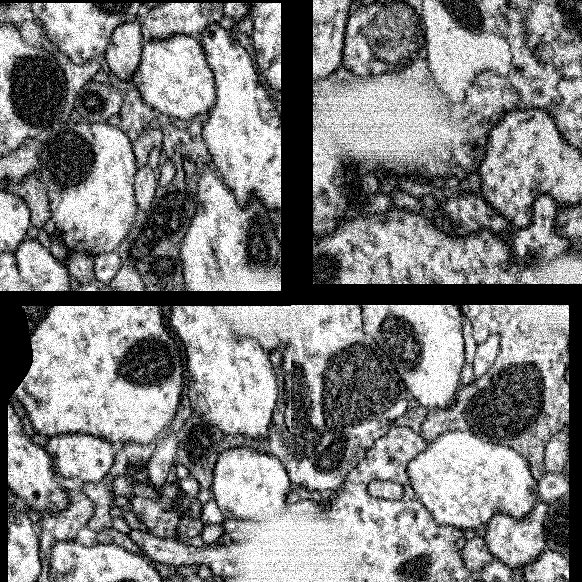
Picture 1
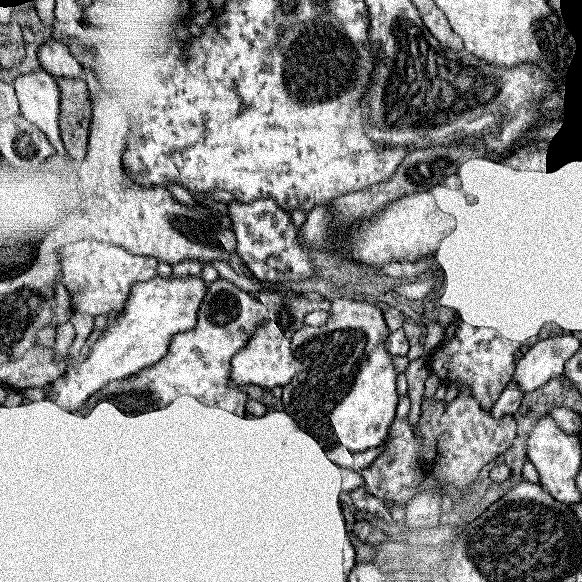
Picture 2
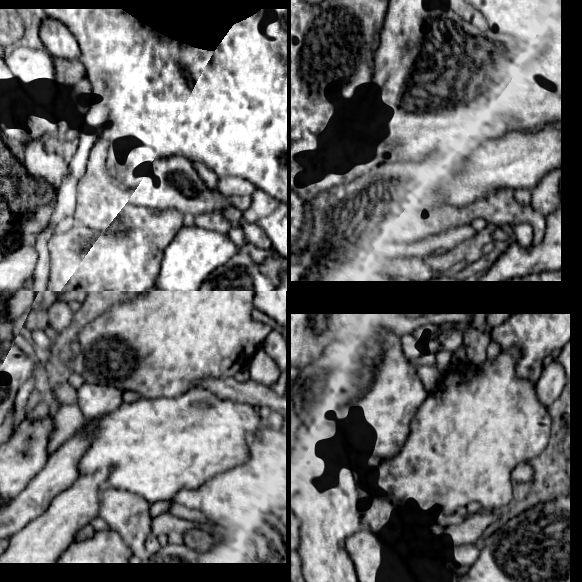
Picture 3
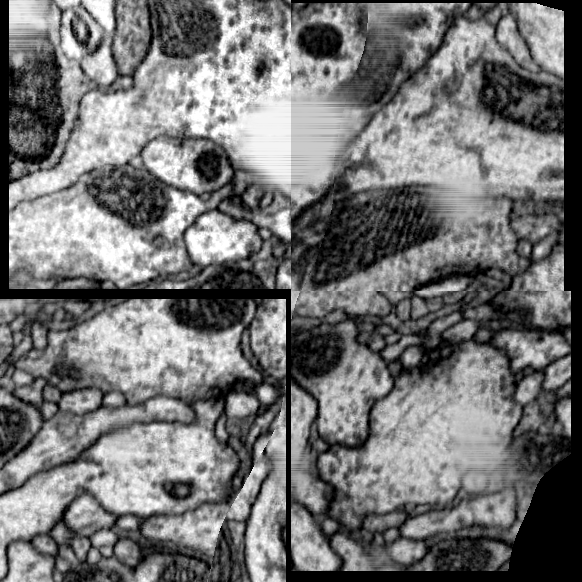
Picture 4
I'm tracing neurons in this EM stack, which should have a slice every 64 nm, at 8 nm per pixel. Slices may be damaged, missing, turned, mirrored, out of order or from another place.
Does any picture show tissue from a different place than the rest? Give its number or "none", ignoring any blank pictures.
1

